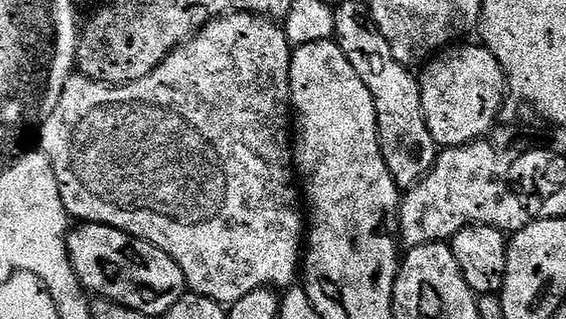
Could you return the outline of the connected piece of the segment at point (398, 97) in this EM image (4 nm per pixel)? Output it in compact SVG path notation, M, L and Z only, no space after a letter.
M368 31L348 34L340 41L340 48L372 99L374 130L380 156L389 172L398 175L411 165L420 147L420 138L426 135L424 121L419 112L418 83L415 76L408 75L407 69L400 64L403 62L385 53L380 36Z

